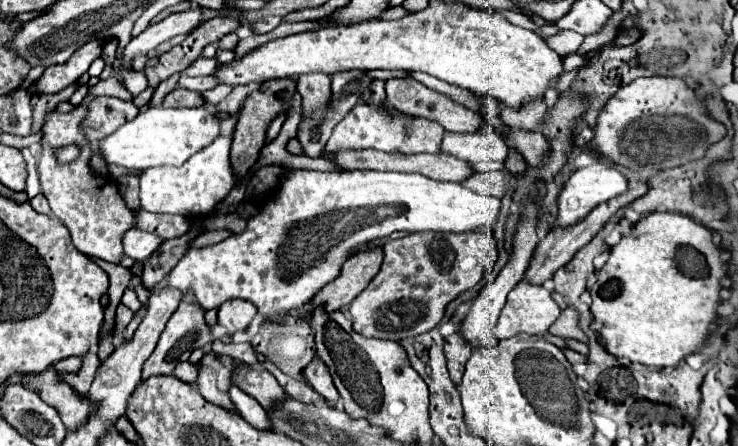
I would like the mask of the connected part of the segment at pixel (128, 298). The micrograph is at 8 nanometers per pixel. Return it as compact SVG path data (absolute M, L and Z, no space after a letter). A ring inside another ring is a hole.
M126 288L124 291L121 302L127 306L134 314L137 314L141 307L141 303L138 300L136 292L129 288Z

